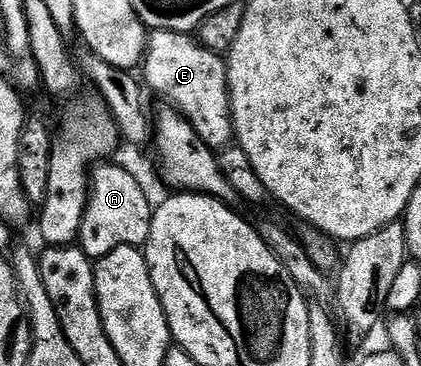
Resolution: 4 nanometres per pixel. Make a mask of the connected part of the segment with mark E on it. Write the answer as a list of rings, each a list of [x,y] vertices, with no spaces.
[[[151,30],[146,40],[145,67],[145,86],[163,95],[167,104],[181,111],[183,119],[193,125],[208,146],[212,149],[231,146],[235,138],[234,116],[230,114],[230,86],[226,84],[223,56],[209,51],[181,31]]]

